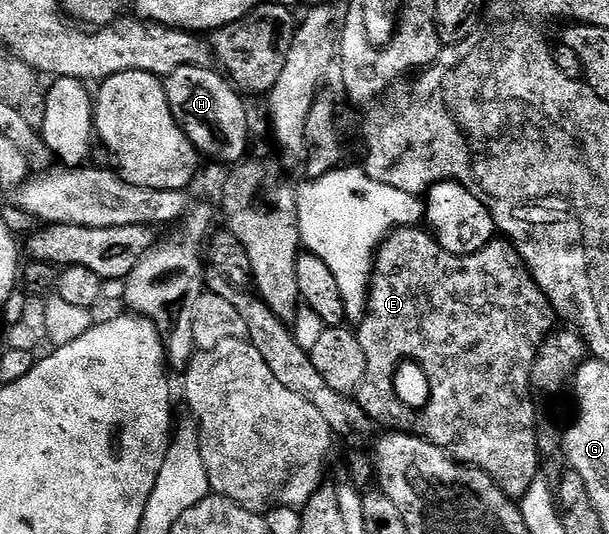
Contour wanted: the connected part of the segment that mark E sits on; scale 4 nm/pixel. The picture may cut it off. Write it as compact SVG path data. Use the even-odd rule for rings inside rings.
M414 226L412 228L397 228L389 233L381 242L376 256L373 257L373 278L369 286L369 302L360 324L356 325L355 331L359 338L359 346L367 354L367 374L361 387L355 393L355 399L359 407L369 415L374 425L386 424L384 427L398 432L414 432L422 436L424 440L430 440L435 446L439 446L450 458L458 464L467 464L471 468L478 468L486 472L499 487L513 500L520 501L527 494L531 482L539 476L539 457L537 454L537 430L539 415L537 408L533 405L534 389L531 387L533 378L533 359L537 356L537 350L550 332L554 331L555 313L551 302L543 294L543 290L537 285L525 261L517 253L517 249L505 238L494 238L483 250L479 250L470 256L452 256L437 241L436 236L430 234L424 227ZM412 362L420 366L423 374L427 374L427 382L431 386L429 404L416 412L399 402L393 385L393 375L396 374L398 366L403 363Z

